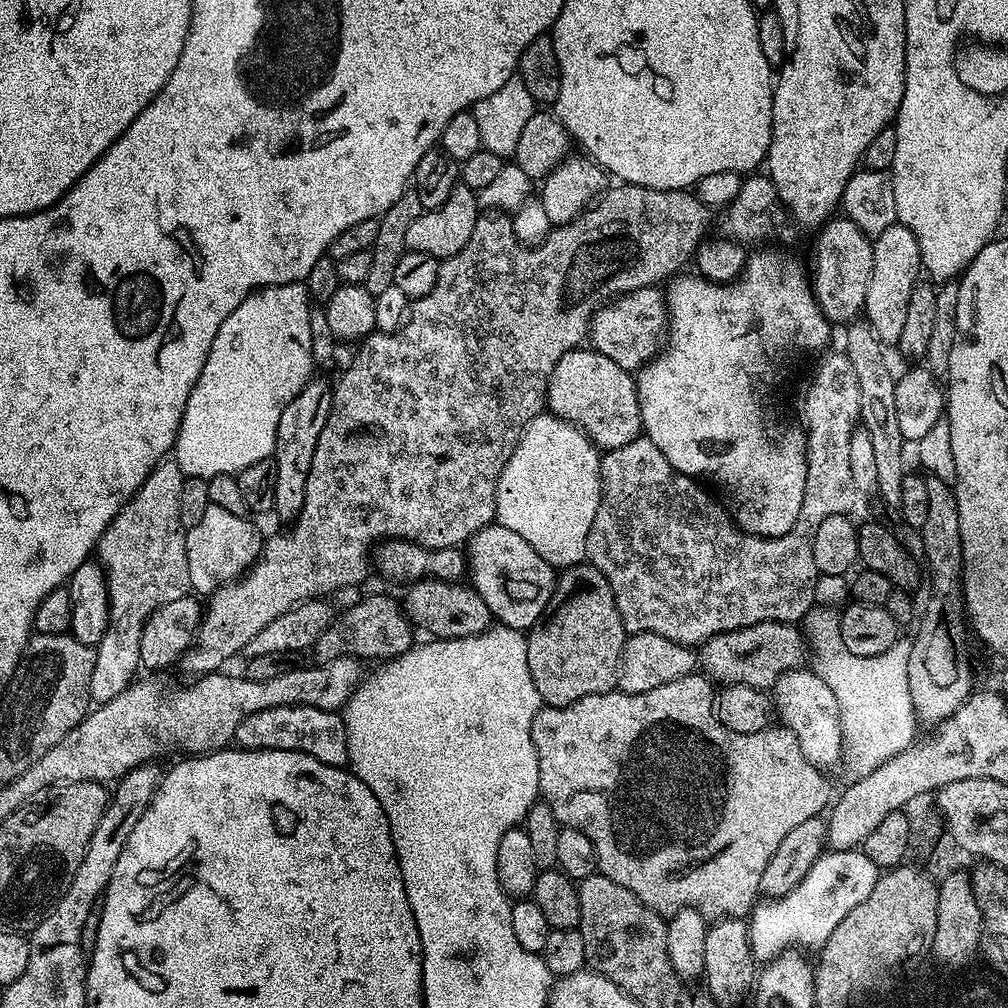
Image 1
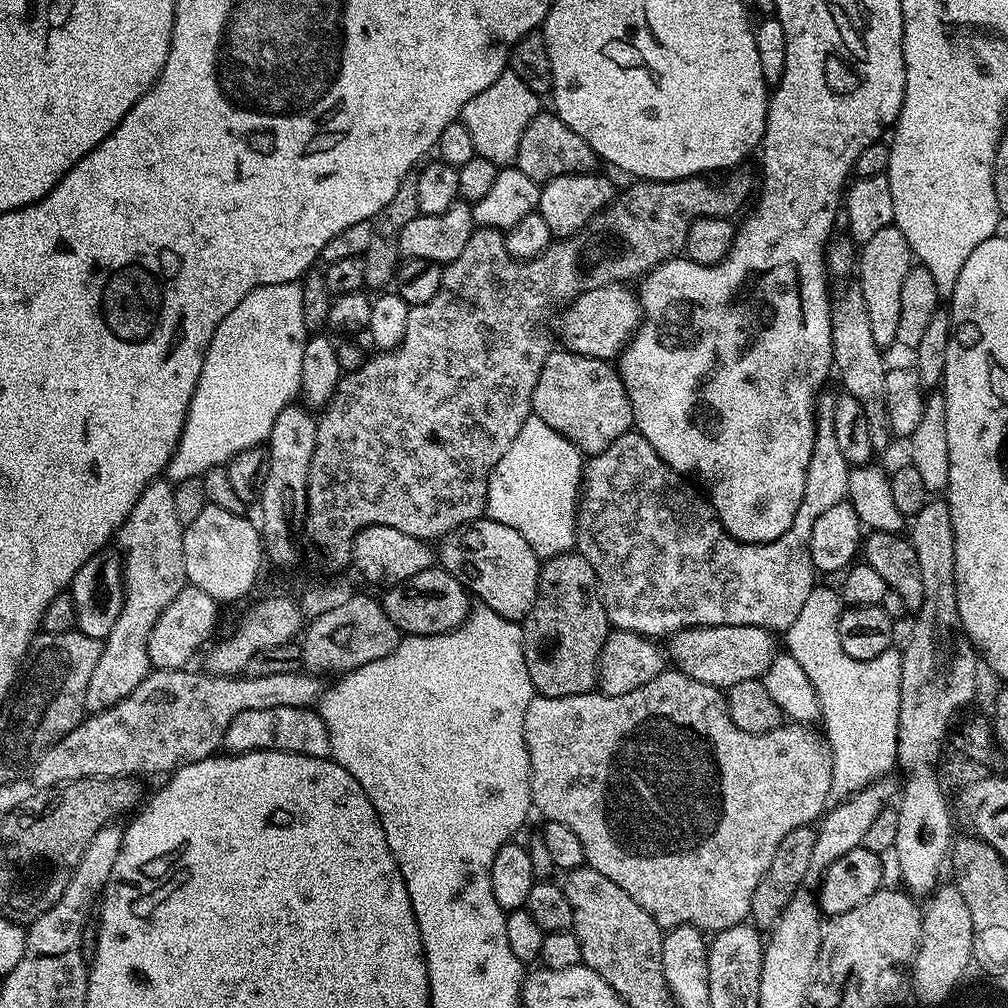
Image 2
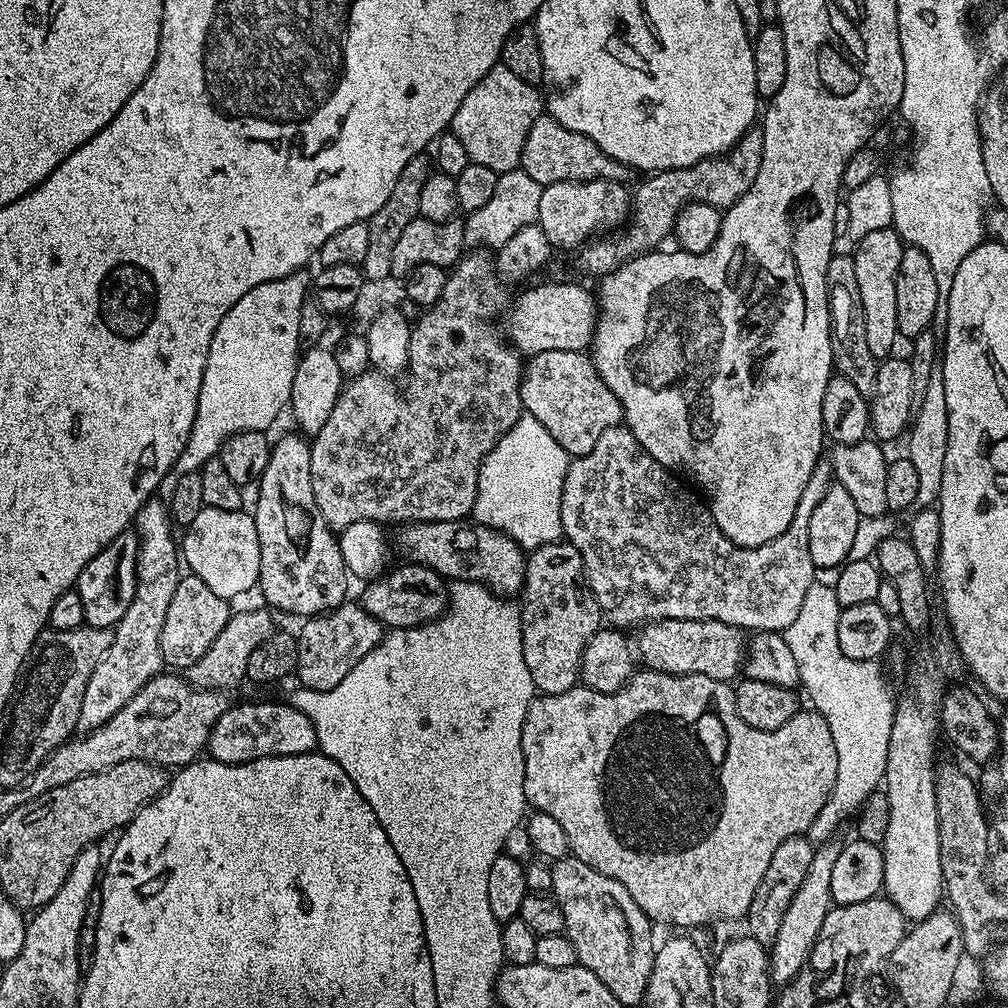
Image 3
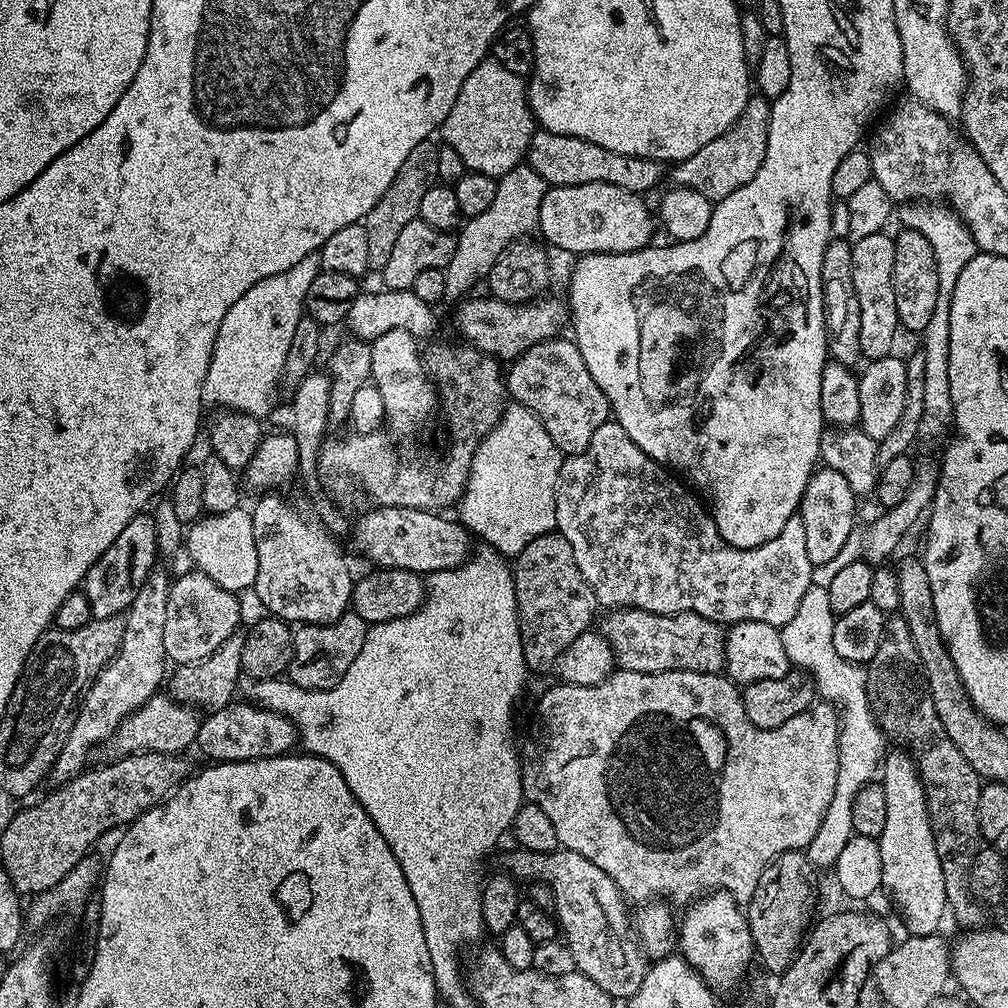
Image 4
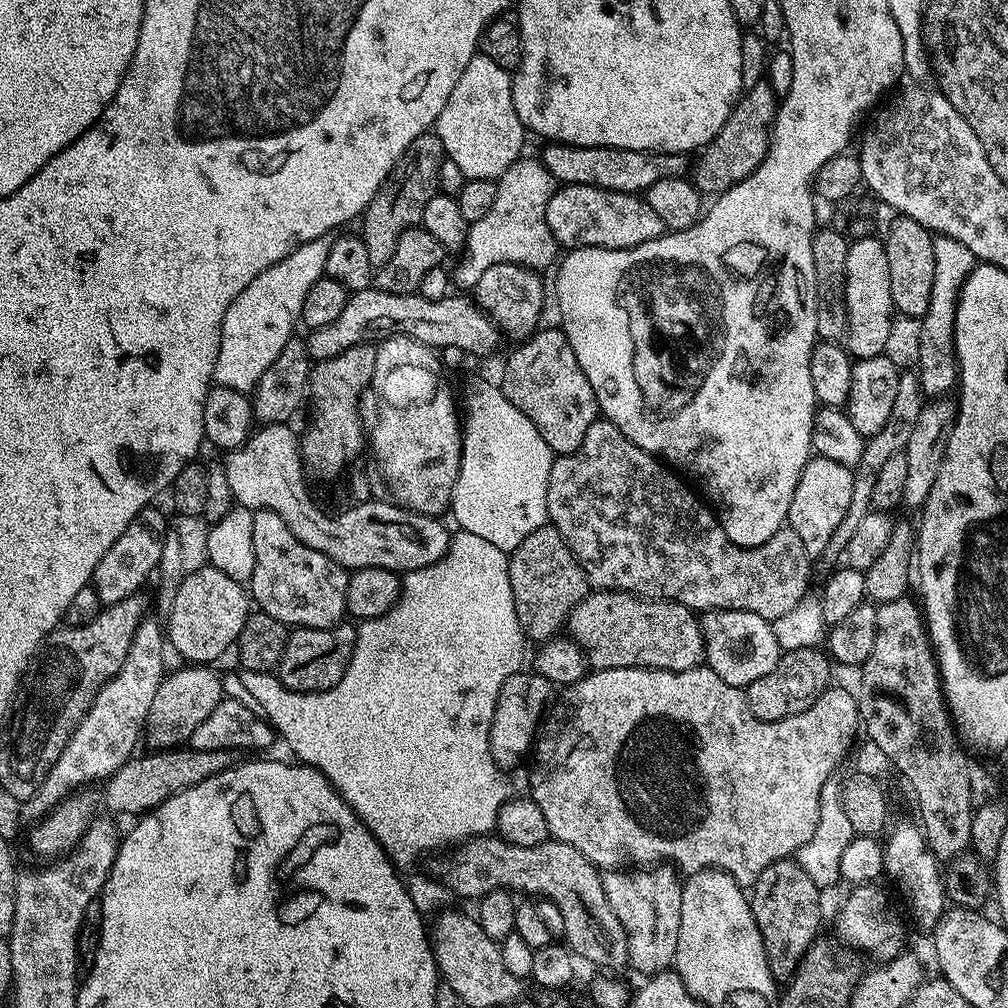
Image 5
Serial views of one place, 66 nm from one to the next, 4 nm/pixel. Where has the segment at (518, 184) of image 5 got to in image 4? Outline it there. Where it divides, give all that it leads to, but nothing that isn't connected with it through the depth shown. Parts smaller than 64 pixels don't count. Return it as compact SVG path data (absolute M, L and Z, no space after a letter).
M521 162L496 181L498 191L486 214L478 214L463 221L456 236L454 258L446 266L449 297L463 297L476 283L487 277L488 271L504 251L517 240L531 237L540 222L540 207L546 191L546 183L527 163Z

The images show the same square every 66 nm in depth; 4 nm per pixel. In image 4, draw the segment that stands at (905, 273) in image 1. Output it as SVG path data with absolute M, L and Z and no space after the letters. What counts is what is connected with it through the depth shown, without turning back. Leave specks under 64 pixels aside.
M881 231L852 244L854 258L854 294L858 298L858 314L860 315L860 354L865 361L877 360L883 356L893 355L892 343L898 333L898 314L894 306L894 239Z

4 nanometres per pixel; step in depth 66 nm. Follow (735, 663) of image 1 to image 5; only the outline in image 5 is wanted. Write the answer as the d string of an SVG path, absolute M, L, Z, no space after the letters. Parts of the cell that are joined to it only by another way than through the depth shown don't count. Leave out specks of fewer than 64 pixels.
M589 591L575 610L568 616L566 632L584 649L589 665L602 668L661 668L681 672L701 667L705 663L704 632L693 609L684 604L673 604L671 600L645 600L631 592Z

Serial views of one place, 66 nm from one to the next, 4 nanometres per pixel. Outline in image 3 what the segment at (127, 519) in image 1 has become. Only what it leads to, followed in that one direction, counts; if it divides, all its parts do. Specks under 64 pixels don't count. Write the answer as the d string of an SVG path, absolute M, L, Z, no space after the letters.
M153 498L138 510L134 521L134 531L137 538L140 539L140 553L136 563L136 589L134 590L134 602L122 614L122 618L116 623L112 634L112 645L110 650L94 666L94 674L90 674L90 682L86 682L86 690L80 696L80 713L76 723L76 732L83 734L92 732L98 726L110 722L146 682L150 682L155 676L161 675L165 667L160 649L160 639L162 638L162 622L166 622L166 609L170 607L170 598L174 598L174 590L178 590L178 582L182 575L182 556L178 551L178 540L172 537L172 528L174 521L169 513L168 505L163 499Z

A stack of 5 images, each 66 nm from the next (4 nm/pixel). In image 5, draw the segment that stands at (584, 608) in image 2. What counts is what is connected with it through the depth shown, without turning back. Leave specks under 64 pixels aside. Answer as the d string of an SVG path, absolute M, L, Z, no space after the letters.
M545 526L525 537L508 557L510 590L514 590L514 610L525 637L543 642L561 635L568 616L590 591L588 575L557 528Z

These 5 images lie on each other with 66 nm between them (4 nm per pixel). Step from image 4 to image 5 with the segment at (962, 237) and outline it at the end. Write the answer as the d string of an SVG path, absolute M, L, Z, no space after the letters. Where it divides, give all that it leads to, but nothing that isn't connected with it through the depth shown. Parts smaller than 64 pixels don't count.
M937 235L934 239L934 286L930 290L930 306L919 321L920 345L916 348L915 371L920 377L920 391L928 398L944 398L957 387L958 365L954 346L954 318L956 304L966 278L972 273L978 261L962 242L949 236Z

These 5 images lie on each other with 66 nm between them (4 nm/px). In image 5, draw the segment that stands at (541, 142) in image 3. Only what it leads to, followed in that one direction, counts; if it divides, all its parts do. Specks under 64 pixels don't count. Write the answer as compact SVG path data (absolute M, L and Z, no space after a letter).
M555 142L547 143L544 147L540 161L557 183L563 185L596 185L616 193L644 194L650 186L654 186L654 182L662 182L662 178L687 177L690 172L689 157L678 152L647 152L626 150L624 147L576 147Z

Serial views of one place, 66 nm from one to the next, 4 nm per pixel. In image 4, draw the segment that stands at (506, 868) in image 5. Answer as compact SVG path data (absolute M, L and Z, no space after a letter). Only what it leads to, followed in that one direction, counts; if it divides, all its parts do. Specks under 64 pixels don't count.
M517 847L515 851L511 875L517 881L539 882L554 890L554 915L564 943L570 954L574 954L576 971L586 974L590 982L598 982L598 986L617 1002L626 1002L638 994L638 986L642 986L642 978L646 978L650 960L636 938L634 920L620 887L602 874L590 858L582 858L582 854L574 854L568 848L559 847L554 852L527 852Z

